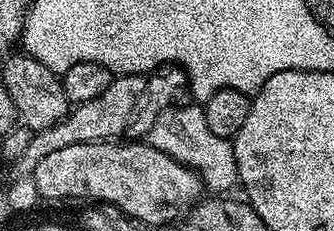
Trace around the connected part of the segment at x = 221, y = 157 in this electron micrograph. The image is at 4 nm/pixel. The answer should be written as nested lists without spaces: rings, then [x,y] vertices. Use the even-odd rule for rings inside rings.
[[[179,104],[166,109],[155,120],[145,140],[148,145],[198,172],[207,190],[229,192],[238,183],[234,145],[228,139],[217,137],[208,128],[207,118],[200,105],[183,107]]]

